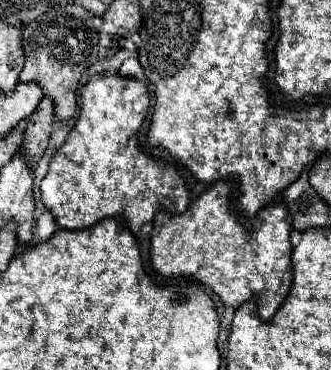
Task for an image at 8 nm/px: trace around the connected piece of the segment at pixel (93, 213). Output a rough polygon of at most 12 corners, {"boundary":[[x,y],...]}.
{"boundary":[[93,74],[41,198],[57,224],[139,236],[189,188],[139,146],[137,78]]}

